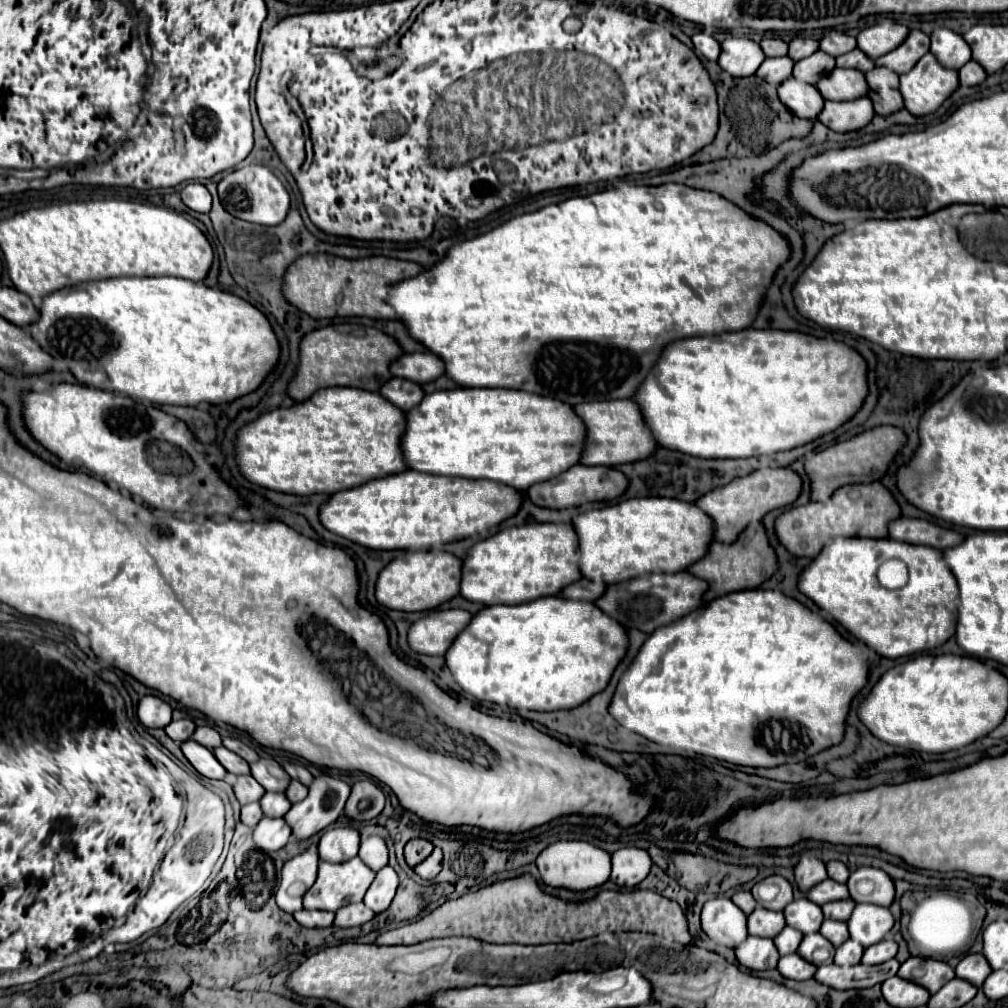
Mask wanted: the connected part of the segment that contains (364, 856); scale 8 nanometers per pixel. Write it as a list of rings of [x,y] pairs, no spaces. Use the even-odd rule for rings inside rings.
[[[370,835],[370,837],[362,839],[358,857],[360,857],[374,873],[380,871],[382,867],[386,867],[386,865],[388,865],[388,849],[386,849],[384,839],[380,839],[380,837],[376,837],[376,835]]]

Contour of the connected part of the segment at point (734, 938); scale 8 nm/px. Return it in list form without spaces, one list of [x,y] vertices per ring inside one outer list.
[[[716,897],[704,903],[702,931],[722,947],[736,949],[746,941],[746,915],[726,897]]]

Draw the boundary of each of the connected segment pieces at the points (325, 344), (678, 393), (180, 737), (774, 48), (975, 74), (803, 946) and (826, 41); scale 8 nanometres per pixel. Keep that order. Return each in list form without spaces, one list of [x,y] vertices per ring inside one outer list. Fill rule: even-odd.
[[[350,323],[328,325],[304,337],[300,345],[300,369],[292,379],[288,393],[296,401],[306,401],[316,391],[328,387],[358,387],[366,391],[378,391],[380,385],[388,383],[388,379],[394,377],[390,371],[390,363],[402,355],[404,351],[400,345],[396,345],[394,337],[382,331],[380,339],[380,329]],[[380,341],[382,341],[382,355],[380,355]]]
[[[746,329],[746,331],[734,331],[734,333],[720,333],[720,335],[708,335],[708,337],[690,337],[670,343],[664,349],[662,359],[656,363],[656,369],[652,369],[652,377],[644,383],[644,389],[640,389],[640,397],[634,397],[636,403],[642,409],[644,421],[648,423],[650,431],[654,433],[656,441],[666,449],[678,449],[682,453],[694,455],[694,457],[706,457],[706,459],[740,459],[740,457],[760,457],[760,455],[772,455],[778,451],[788,451],[806,443],[812,443],[814,439],[836,431],[840,425],[850,421],[862,407],[864,399],[868,395],[868,367],[862,355],[848,347],[842,341],[834,339],[818,339],[800,331],[778,331],[778,329]]]
[[[180,719],[180,721],[172,721],[170,725],[166,725],[164,727],[164,731],[166,731],[166,735],[174,741],[174,743],[184,743],[184,741],[188,741],[190,737],[192,737],[192,733],[194,733],[194,729],[196,729],[196,725],[192,723],[192,719]]]
[[[762,39],[760,47],[766,57],[784,57],[788,53],[788,45],[782,39]]]
[[[968,61],[960,71],[960,85],[966,85],[966,87],[974,87],[974,85],[980,85],[988,75],[986,71],[976,63],[976,61]]]
[[[810,933],[810,935],[804,935],[802,943],[800,943],[800,949],[798,949],[798,955],[814,965],[822,965],[822,963],[832,963],[832,957],[834,957],[834,945],[828,943],[820,933]]]
[[[826,31],[824,39],[820,41],[820,49],[832,57],[838,57],[842,53],[848,53],[852,49],[856,49],[856,39],[846,35],[846,33],[840,33],[840,31]]]

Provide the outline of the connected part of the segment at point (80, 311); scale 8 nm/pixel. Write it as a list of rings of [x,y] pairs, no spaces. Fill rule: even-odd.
[[[118,277],[64,287],[44,297],[40,315],[40,321],[30,325],[30,335],[54,359],[66,359],[80,383],[104,391],[122,389],[158,405],[230,403],[256,391],[280,359],[278,337],[264,313],[232,293],[178,277]]]

